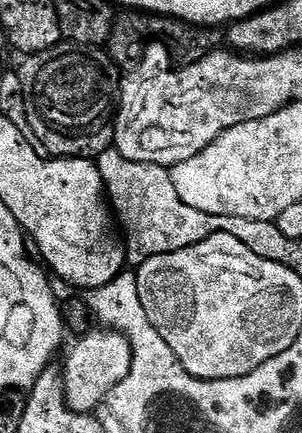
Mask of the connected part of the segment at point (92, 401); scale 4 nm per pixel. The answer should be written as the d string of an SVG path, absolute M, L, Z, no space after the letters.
M92 329L90 332L75 340L68 360L62 366L64 381L64 402L71 411L83 415L95 412L101 406L100 402L111 396L116 386L123 381L132 364L132 346L128 338L119 331L111 329Z

